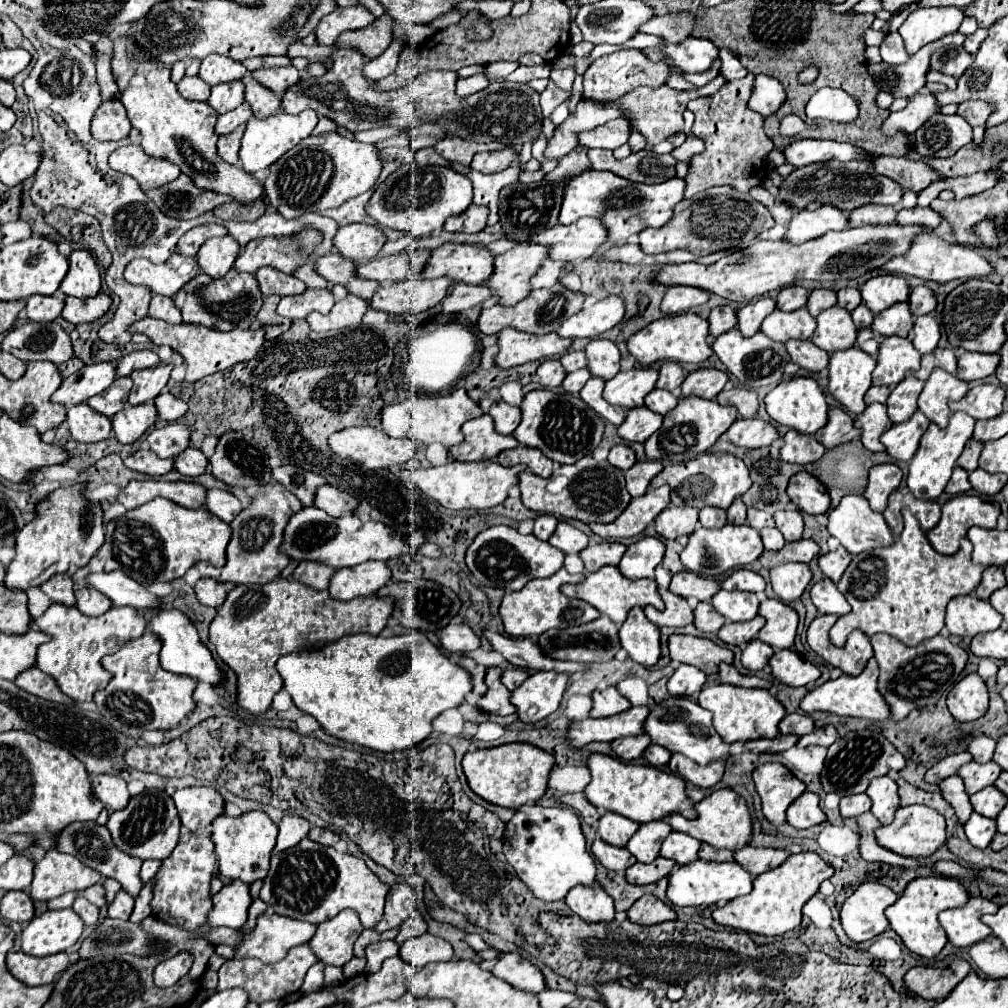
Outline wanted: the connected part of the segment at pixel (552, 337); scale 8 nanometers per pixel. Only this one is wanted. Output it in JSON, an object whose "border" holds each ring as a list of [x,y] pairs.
{"border":[[[506,328],[498,334],[498,354],[494,356],[494,364],[506,370],[532,360],[550,360],[564,354],[570,344],[570,338],[560,338],[556,332],[538,338],[534,334]]]}

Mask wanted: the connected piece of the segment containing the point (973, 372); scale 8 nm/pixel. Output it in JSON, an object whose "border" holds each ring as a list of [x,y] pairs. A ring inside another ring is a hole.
{"border":[[[964,352],[958,358],[958,376],[964,382],[970,380],[982,380],[990,374],[994,374],[996,366],[1000,362],[998,354],[980,354],[980,352]]]}

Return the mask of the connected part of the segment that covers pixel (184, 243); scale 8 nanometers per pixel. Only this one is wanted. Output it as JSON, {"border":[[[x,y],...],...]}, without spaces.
{"border":[[[204,224],[204,226],[196,226],[192,230],[188,230],[180,240],[178,240],[178,252],[182,256],[196,256],[198,248],[212,236],[226,236],[228,230],[220,224]]]}

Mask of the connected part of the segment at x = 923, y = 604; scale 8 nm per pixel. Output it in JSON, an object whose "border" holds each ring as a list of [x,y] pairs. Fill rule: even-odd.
{"border":[[[908,508],[902,510],[902,516],[904,530],[900,538],[888,548],[874,548],[854,556],[838,582],[838,590],[846,596],[852,612],[838,618],[832,626],[830,640],[834,646],[840,648],[852,630],[862,630],[868,636],[886,632],[906,646],[916,646],[942,630],[944,610],[952,598],[970,594],[980,584],[984,568],[972,562],[972,544],[968,538],[962,538],[956,554],[942,556],[930,546]]]}

